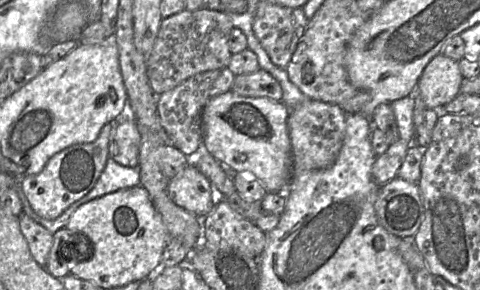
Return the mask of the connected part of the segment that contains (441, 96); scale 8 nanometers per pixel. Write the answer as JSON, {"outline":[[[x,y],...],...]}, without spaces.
{"outline":[[[440,53],[424,68],[415,90],[426,108],[441,109],[460,93],[462,81],[458,62]]]}

